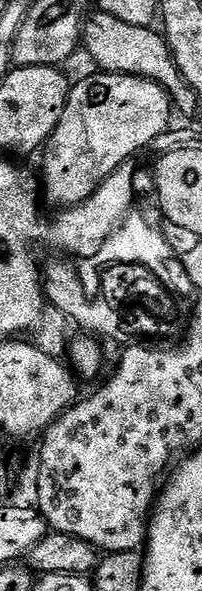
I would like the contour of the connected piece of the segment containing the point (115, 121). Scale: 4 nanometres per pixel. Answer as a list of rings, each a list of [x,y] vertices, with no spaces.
[[[103,71],[93,72],[93,77],[88,77],[85,81],[80,81],[71,86],[68,91],[68,102],[62,111],[62,119],[58,119],[58,127],[52,133],[50,144],[47,146],[44,157],[44,189],[48,192],[48,197],[54,204],[60,205],[56,207],[71,207],[74,205],[81,205],[82,202],[87,201],[89,197],[97,196],[99,185],[100,187],[105,184],[107,177],[115,171],[116,168],[122,167],[124,164],[131,162],[134,155],[139,149],[144,149],[153,144],[163,132],[166,132],[173,124],[172,117],[174,118],[174,106],[172,98],[169,97],[163,87],[158,83],[154,83],[150,79],[142,79],[134,75],[122,75],[121,73],[106,73]]]

